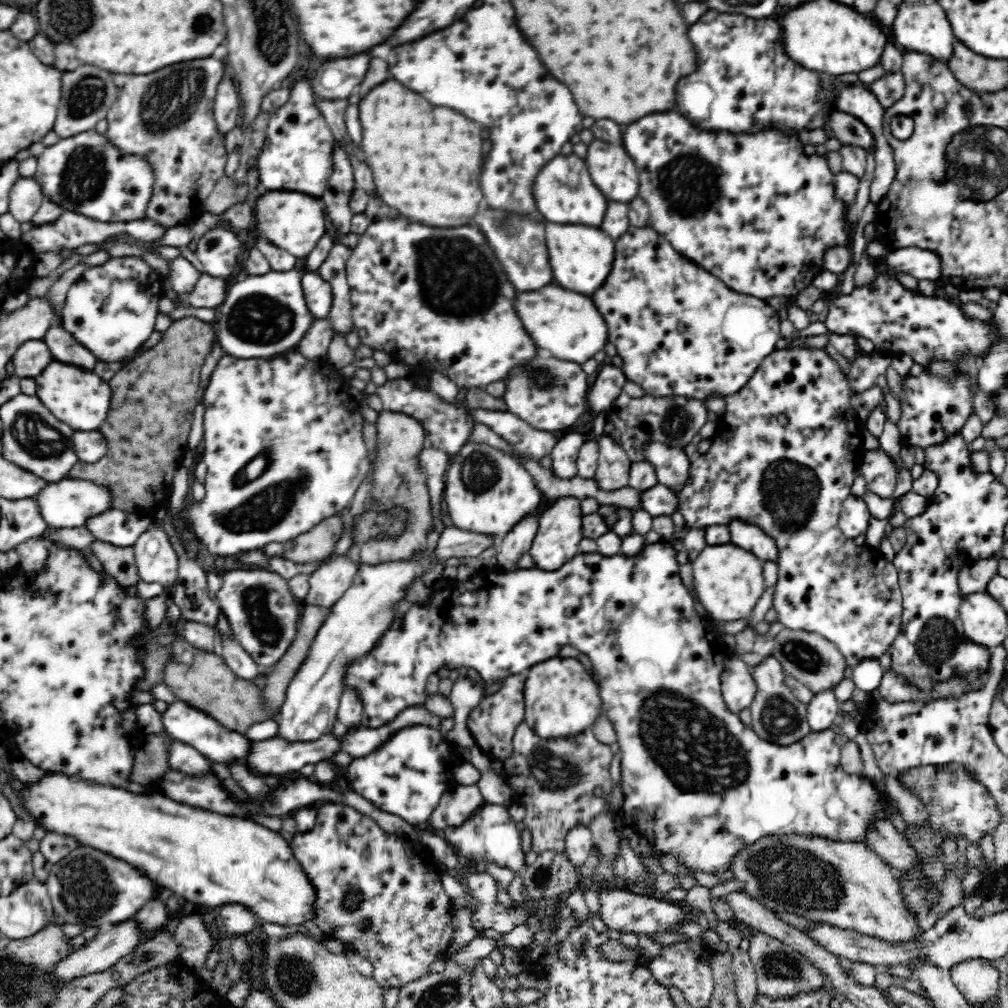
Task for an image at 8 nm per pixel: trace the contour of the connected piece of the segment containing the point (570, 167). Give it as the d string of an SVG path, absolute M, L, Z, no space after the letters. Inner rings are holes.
M555 156L549 160L538 173L534 182L534 196L538 210L550 222L558 224L590 224L600 228L603 223L607 204L602 192L590 180L586 162L572 156ZM574 176L578 178L580 186L574 190Z

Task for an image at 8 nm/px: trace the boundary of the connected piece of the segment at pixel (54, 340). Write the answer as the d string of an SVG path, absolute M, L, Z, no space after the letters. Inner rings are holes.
M60 325L52 328L44 342L50 348L55 360L82 367L86 371L93 371L95 369L96 357L92 355L90 350L81 346L74 338L65 332Z

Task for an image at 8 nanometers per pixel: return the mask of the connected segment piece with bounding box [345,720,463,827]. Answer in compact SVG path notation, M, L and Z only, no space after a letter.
M419 720L414 726L402 728L394 734L390 734L390 738L384 744L367 756L354 759L346 768L345 775L352 785L352 790L360 797L373 802L379 810L398 816L407 824L419 827L426 825L429 821L442 796L458 786L454 779L453 770L462 762L459 754L447 744L444 734L424 725Z

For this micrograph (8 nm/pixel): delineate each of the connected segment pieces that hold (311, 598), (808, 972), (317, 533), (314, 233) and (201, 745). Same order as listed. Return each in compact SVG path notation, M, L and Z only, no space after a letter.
M346 555L322 565L311 573L310 588L302 602L330 610L352 584L358 566Z
M754 930L748 940L747 953L754 965L757 987L762 994L773 996L773 998L794 996L796 992L816 990L825 986L824 975L810 963L807 955L798 955L791 947L761 931Z
M340 514L331 516L317 524L312 530L287 540L284 543L283 556L292 562L312 562L326 558L342 534Z
M266 190L256 200L253 210L254 226L278 248L288 250L292 256L304 258L312 252L318 240L324 236L326 216L322 204L314 196L306 196L300 192L272 192Z
M180 699L169 704L168 709L162 715L162 722L164 728L174 739L194 747L204 757L208 757L216 763L244 760L252 754L252 748L254 748L255 740L240 732L228 730L204 711L194 708Z

